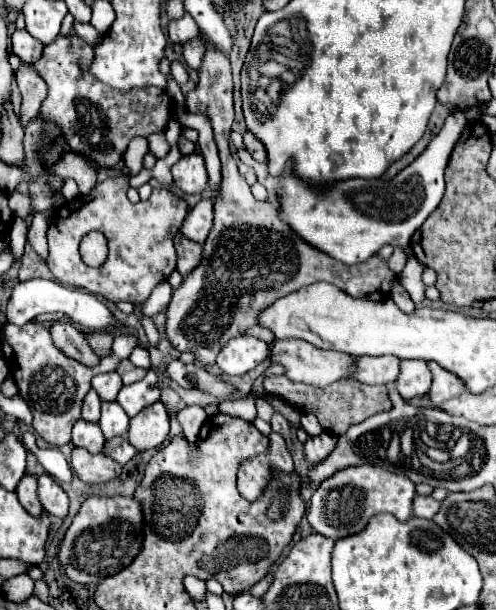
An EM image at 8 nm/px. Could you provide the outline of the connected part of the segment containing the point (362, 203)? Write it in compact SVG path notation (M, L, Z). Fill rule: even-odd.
M452 111L448 115L440 133L428 143L428 147L418 155L406 169L402 169L390 181L384 179L348 179L340 183L326 185L326 193L300 183L292 175L284 175L284 189L278 197L282 203L282 217L306 243L320 247L330 257L354 265L370 259L380 247L394 245L406 247L416 229L426 221L426 217L438 207L444 195L444 169L454 149L466 117L462 111Z

